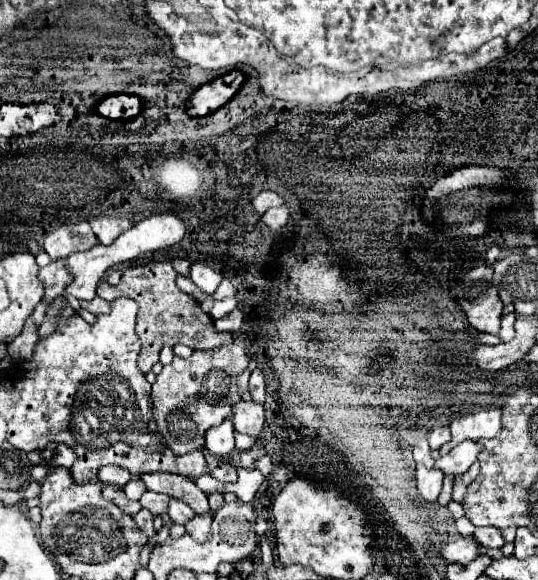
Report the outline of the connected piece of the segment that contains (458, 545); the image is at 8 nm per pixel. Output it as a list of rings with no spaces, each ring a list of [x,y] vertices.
[[[459,532],[447,536],[445,540],[441,540],[437,544],[439,556],[447,562],[473,562],[475,558],[481,556],[481,552],[477,550],[477,542],[473,542],[473,536],[461,536]]]

